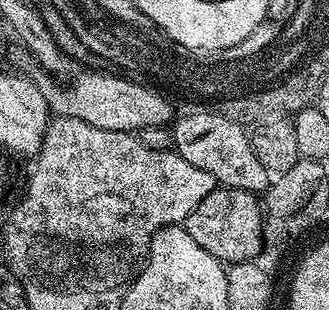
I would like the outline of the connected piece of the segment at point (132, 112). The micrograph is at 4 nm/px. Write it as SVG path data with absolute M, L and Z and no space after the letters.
M85 71L82 74L82 77L75 78L70 85L56 85L53 82L56 80L53 79L41 85L49 108L56 116L83 119L83 123L91 123L91 127L103 127L103 131L131 134L145 128L165 127L174 120L174 102L164 92L148 84L140 85L133 81L137 79L130 79L125 75L117 77L116 72Z

